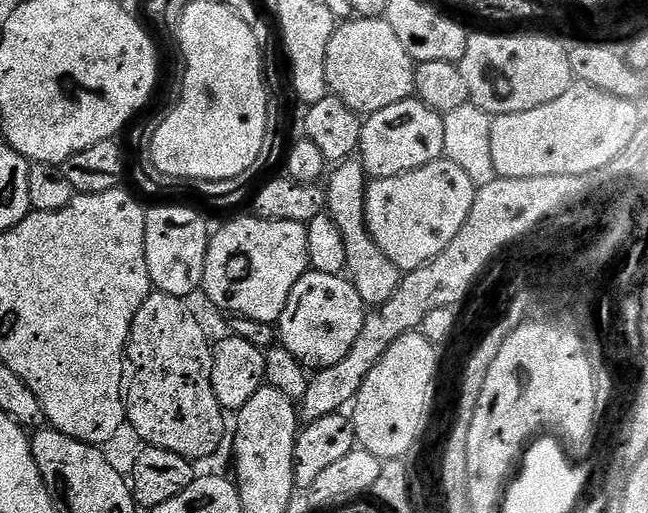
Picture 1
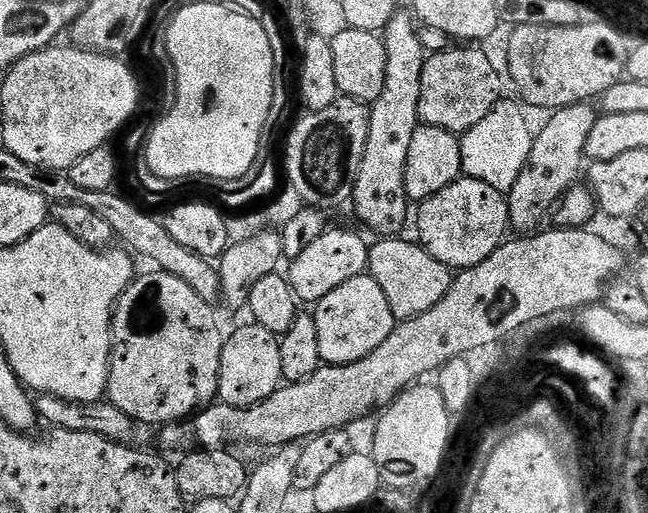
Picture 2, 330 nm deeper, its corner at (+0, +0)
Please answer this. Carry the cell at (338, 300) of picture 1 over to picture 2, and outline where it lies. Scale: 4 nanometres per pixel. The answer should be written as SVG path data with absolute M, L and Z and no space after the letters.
M367 274L342 282L338 290L330 290L326 298L316 301L314 315L318 326L320 359L325 365L358 362L374 354L374 350L390 338L398 323L382 286Z

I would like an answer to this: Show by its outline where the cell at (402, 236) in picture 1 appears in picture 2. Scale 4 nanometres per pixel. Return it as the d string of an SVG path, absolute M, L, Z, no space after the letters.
M467 178L455 180L446 186L446 190L438 190L438 194L419 201L417 208L420 209L417 212L415 209L414 224L416 220L416 228L420 231L419 243L453 270L473 268L486 262L510 232L508 197L494 190L494 186L486 186L486 182Z

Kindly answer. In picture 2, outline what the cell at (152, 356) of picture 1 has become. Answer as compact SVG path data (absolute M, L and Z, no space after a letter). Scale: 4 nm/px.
M151 271L133 279L112 313L112 365L106 399L141 425L179 424L217 399L218 370L226 336L216 325L216 308L195 293L193 287L174 274Z

